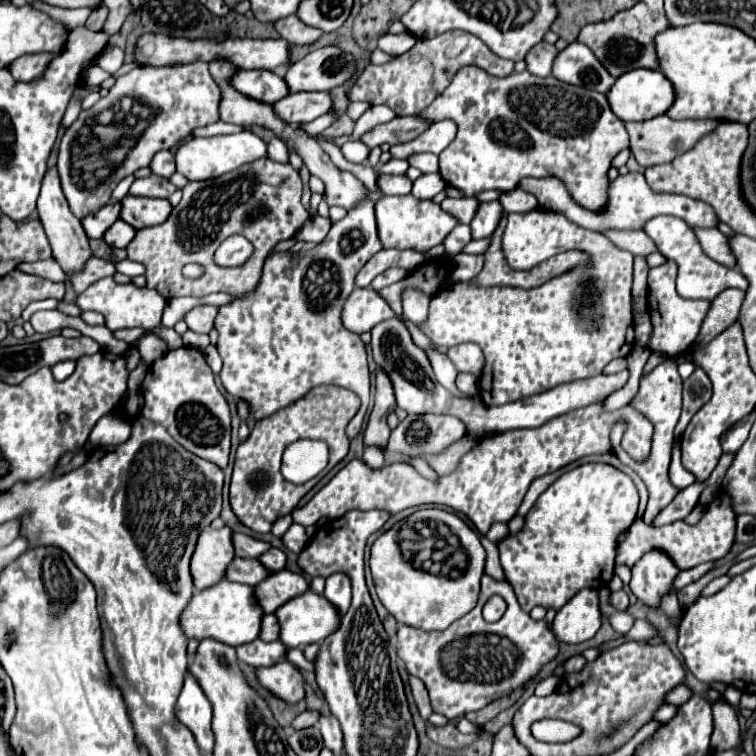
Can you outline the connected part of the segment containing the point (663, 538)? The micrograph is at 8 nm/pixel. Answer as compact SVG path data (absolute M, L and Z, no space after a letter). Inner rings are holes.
M718 490L714 500L706 508L706 514L702 516L702 520L696 526L690 526L684 520L680 520L680 522L672 522L664 528L650 528L648 524L644 524L638 518L628 528L628 532L630 532L628 540L624 540L624 544L618 546L616 564L624 564L628 568L634 568L634 564L646 552L650 552L652 548L660 548L660 552L664 552L680 570L688 570L688 568L694 568L702 562L720 560L730 552L730 548L734 544L734 532L736 532L736 514L734 514L732 498L728 496L728 492Z

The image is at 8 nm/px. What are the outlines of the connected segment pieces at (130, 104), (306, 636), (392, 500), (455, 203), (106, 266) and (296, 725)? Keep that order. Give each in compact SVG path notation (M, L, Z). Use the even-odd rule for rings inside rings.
M192 62L192 64L174 64L174 66L162 66L162 68L134 68L130 70L128 74L120 76L116 80L116 84L110 88L108 96L100 98L90 110L82 110L78 120L64 132L62 136L62 142L60 142L60 154L58 154L58 174L60 174L60 182L62 182L62 190L64 190L64 196L72 208L72 212L78 216L78 218L84 218L88 216L88 212L96 212L100 210L102 206L106 206L110 202L110 194L114 190L114 186L128 174L134 174L134 170L138 168L144 168L148 166L148 160L152 160L152 156L162 150L162 148L174 148L178 142L190 138L190 130L192 128L198 128L198 126L206 126L206 124L212 124L212 122L218 122L220 120L220 112L218 112L218 106L220 106L220 100L222 100L222 92L218 88L218 84L214 82L214 78L210 76L208 72L208 64L206 62Z
M312 590L288 600L274 614L280 624L280 640L288 648L322 642L340 624L332 604Z
M600 400L596 404L588 404L588 406L580 408L576 412L556 416L554 420L548 420L546 424L542 424L539 428L508 430L494 436L482 438L470 452L466 452L460 458L458 468L452 474L440 476L438 482L432 482L432 480L420 476L414 466L404 464L404 462L396 462L396 464L384 466L380 470L372 470L362 460L350 460L306 506L296 508L292 512L292 518L294 518L296 524L302 524L304 528L308 528L308 526L314 526L322 516L340 518L350 510L372 510L372 508L376 508L376 510L386 510L388 514L398 514L406 508L414 508L414 506L422 506L422 504L436 504L436 506L448 506L456 512L466 514L472 520L472 524L478 528L478 532L486 534L494 522L508 522L516 516L516 510L522 504L522 498L524 498L528 486L532 484L532 480L536 480L544 474L556 472L558 468L574 462L576 458L582 458L582 456L588 456L588 454L606 454L606 452L610 452L612 444L610 444L608 434L610 434L612 424L620 418L624 418L628 422L628 430L624 434L622 448L632 458L644 460L644 456L648 456L648 448L652 444L652 424L650 424L650 420L646 420L646 416L640 414L638 410L634 410L630 404L626 404L624 408L618 408L614 412L606 412L604 402Z
M464 196L454 200L454 198L446 198L440 204L440 208L444 212L448 212L450 216L454 216L460 224L470 224L472 216L476 214L476 208L478 208L478 200L476 198L468 198Z
M94 258L94 260L88 260L84 272L80 272L80 276L68 276L76 294L82 294L90 284L94 284L96 280L100 278L106 278L106 276L114 276L116 274L116 268L114 268L114 262L110 260L100 260L100 258Z
M306 710L306 712L298 714L298 716L292 720L292 724L290 724L290 726L292 726L294 730L310 728L310 726L318 724L318 716L320 716L320 712L314 712L314 710Z

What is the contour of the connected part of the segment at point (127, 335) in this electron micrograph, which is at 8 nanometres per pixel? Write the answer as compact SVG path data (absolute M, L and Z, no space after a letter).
M128 328L128 330L116 330L114 332L114 336L118 338L118 340L124 340L124 342L134 342L134 340L138 340L138 338L142 338L146 332L144 332L144 328Z

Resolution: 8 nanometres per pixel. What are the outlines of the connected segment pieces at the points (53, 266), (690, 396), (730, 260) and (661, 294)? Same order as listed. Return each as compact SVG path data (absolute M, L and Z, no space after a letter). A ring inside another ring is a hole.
M48 258L48 260L38 260L38 262L24 262L18 266L20 270L28 272L28 274L36 274L36 276L42 276L42 278L48 278L52 282L64 282L66 276L64 276L64 270L56 264L56 260Z
M696 368L694 374L683 381L682 411L679 421L674 430L676 438L682 436L690 418L710 400L712 395L712 384L708 376L701 368Z
M694 228L694 234L700 240L702 250L712 260L716 260L728 268L736 266L736 258L732 256L732 252L728 248L728 238L718 228Z
M668 260L666 264L654 268L650 272L650 318L652 318L652 334L648 340L648 348L652 352L666 354L668 358L680 356L692 350L702 320L706 318L706 312L710 310L710 300L684 300L676 294L676 262Z

